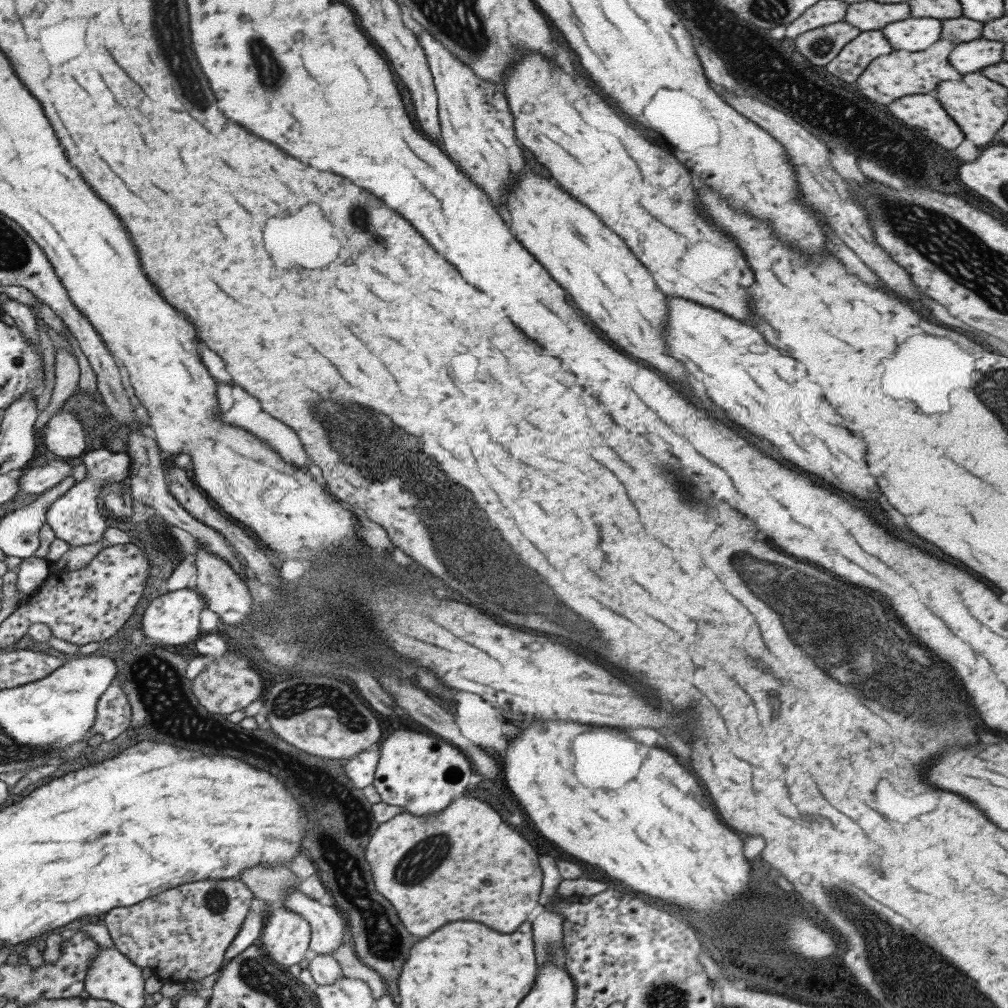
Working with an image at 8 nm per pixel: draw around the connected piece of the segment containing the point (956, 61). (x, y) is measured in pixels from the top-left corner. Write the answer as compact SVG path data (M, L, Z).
M983 37L973 39L971 42L961 42L949 52L949 64L961 74L975 72L983 66L999 62L1001 48L1003 48L1001 42L983 40Z

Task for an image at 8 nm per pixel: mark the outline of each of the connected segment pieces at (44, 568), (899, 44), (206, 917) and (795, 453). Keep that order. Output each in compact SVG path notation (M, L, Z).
M29 556L29 558L20 559L19 568L16 571L17 590L21 594L18 600L18 606L31 597L42 585L47 574L49 574L49 562L45 558L37 558L37 556Z
M907 17L891 22L891 24L885 24L881 32L893 50L919 52L939 40L939 28L941 28L939 20L935 18Z
M239 878L237 880L199 880L183 883L156 896L141 900L129 907L107 911L101 922L113 941L113 946L138 968L149 967L153 975L163 983L179 983L203 979L220 970L225 950L235 938L250 910L252 893Z
M667 297L666 302L666 354L679 360L703 384L707 398L723 408L733 422L769 440L797 468L853 494L857 500L875 500L875 478L869 476L863 458L865 444L837 424L839 418L829 404L821 404L819 388L807 384L801 362L771 350L755 328L723 312L681 297Z

